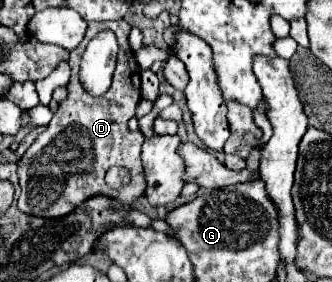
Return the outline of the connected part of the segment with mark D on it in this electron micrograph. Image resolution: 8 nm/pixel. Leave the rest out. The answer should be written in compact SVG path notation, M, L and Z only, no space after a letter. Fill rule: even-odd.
M116 20L116 22L90 22L88 24L88 32L82 40L82 44L78 48L74 48L70 52L70 68L72 68L72 76L68 82L68 98L58 102L58 110L54 112L54 118L50 120L50 124L46 126L46 130L42 134L38 134L36 142L26 150L26 154L20 158L18 162L18 176L20 176L20 188L22 194L18 198L18 208L24 214L30 216L40 216L40 218L62 218L68 216L70 212L74 212L76 206L84 204L86 200L94 198L94 196L110 196L114 200L120 200L124 204L132 204L134 200L138 200L146 188L146 180L144 180L144 170L142 170L142 162L140 162L140 146L142 146L142 134L134 132L130 134L128 130L128 120L134 116L136 106L140 102L140 68L138 62L134 58L134 52L128 44L128 34L130 34L130 24L124 20ZM110 30L118 36L120 40L120 50L118 50L118 62L116 62L116 72L114 72L114 82L110 86L110 90L102 96L102 98L92 98L88 92L82 90L82 84L78 80L78 70L80 70L80 60L82 60L82 52L86 48L86 44L98 34ZM112 166L122 166L130 172L130 184L120 188L120 190L112 190L106 186L104 176L108 172L108 168Z

